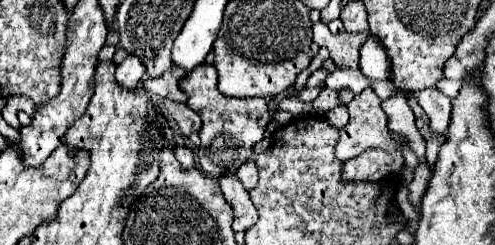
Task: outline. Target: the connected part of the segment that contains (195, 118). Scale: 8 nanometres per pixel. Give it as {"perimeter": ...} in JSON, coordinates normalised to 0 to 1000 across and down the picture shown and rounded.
{"perimeter":[[[335,408],[335,441],[339,441],[343,473],[360,498],[360,514],[364,514],[372,555],[384,555],[384,547],[392,547],[392,539],[400,539],[408,522],[404,473],[392,449],[384,449],[376,424],[360,424],[360,416]]]}

